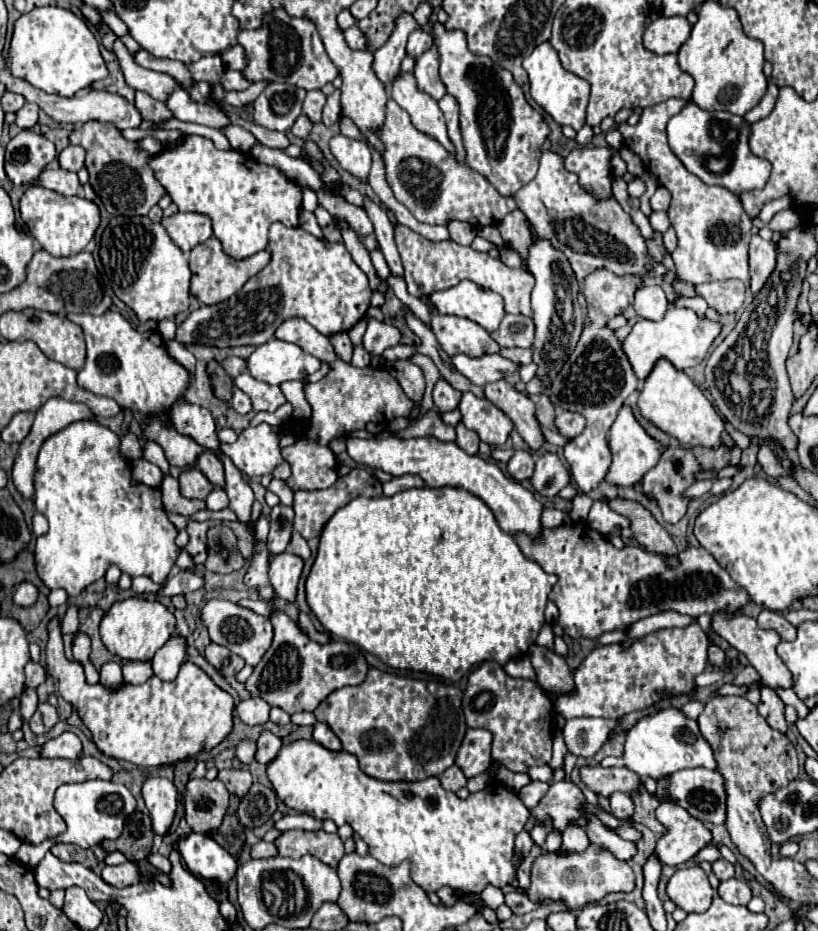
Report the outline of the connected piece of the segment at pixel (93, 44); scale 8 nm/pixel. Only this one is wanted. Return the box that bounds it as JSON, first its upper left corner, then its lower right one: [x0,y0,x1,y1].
[11,7,109,97]

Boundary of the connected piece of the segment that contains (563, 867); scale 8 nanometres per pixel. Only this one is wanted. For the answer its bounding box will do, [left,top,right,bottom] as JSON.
[525,843,635,909]

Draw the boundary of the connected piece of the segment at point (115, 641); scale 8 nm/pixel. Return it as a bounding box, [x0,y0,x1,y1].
[101,597,175,661]

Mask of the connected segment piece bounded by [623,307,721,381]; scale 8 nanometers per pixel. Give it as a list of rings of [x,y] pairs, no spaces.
[[[669,307],[667,315],[661,321],[641,319],[639,323],[635,323],[629,337],[623,339],[623,351],[629,357],[635,375],[639,377],[639,381],[643,381],[647,379],[647,375],[651,373],[651,367],[655,365],[655,359],[659,357],[669,359],[677,369],[699,365],[719,333],[721,333],[719,321],[709,321],[707,317],[699,317],[691,309]]]

